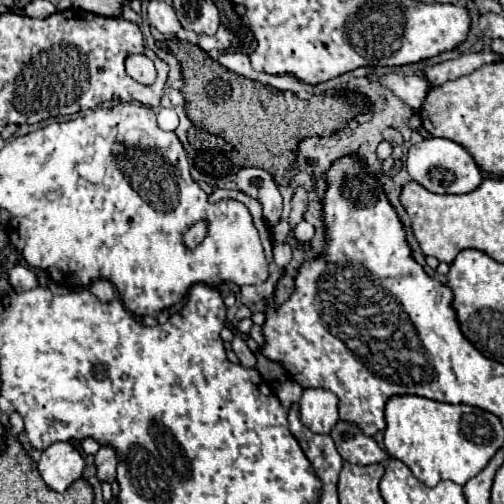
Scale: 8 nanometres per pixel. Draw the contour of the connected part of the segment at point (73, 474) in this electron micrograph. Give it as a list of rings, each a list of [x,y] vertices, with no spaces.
[[[69,442],[51,444],[39,460],[39,472],[45,484],[57,492],[65,492],[75,480],[79,480],[83,468],[83,456]]]

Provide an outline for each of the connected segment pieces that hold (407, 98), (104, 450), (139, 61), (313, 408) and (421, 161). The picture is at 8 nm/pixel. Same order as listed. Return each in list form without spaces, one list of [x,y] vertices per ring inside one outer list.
[[[385,74],[381,78],[377,78],[383,86],[387,86],[389,90],[395,92],[395,96],[399,96],[405,104],[409,104],[413,110],[419,110],[419,106],[423,104],[423,98],[427,96],[429,90],[429,82],[425,76],[397,76],[397,74]]]
[[[101,446],[99,452],[95,454],[95,464],[97,464],[97,478],[99,480],[107,480],[107,482],[115,480],[115,466],[117,466],[115,448]]]
[[[143,54],[127,56],[125,58],[125,70],[139,84],[153,84],[155,76],[157,76],[153,62],[147,56],[143,56]]]
[[[307,388],[299,402],[301,422],[315,434],[329,434],[339,422],[339,398],[323,388]]]
[[[425,138],[409,146],[405,166],[415,182],[419,182],[421,186],[425,186],[429,192],[435,194],[465,194],[465,192],[473,192],[483,182],[483,176],[473,156],[463,146],[447,138]]]

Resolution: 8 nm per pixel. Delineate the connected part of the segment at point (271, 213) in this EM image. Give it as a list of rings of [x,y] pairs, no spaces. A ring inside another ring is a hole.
[[[241,168],[237,172],[237,188],[253,198],[257,198],[263,204],[263,216],[265,220],[275,226],[281,218],[281,208],[283,200],[277,190],[277,184],[273,176],[267,170],[261,168]]]

